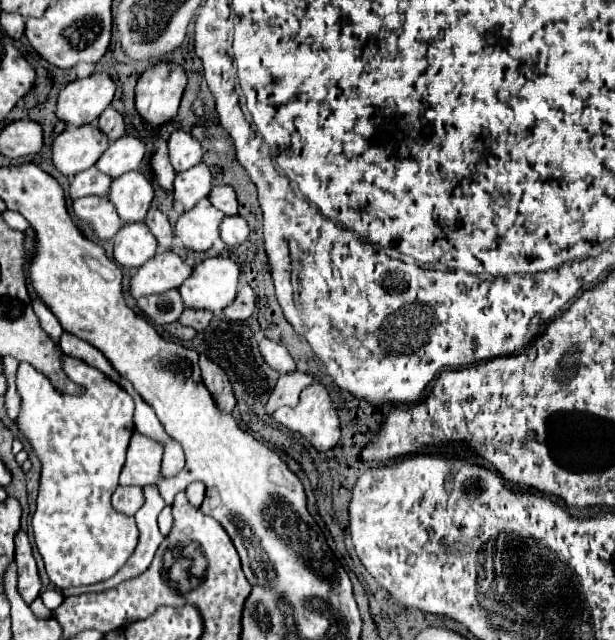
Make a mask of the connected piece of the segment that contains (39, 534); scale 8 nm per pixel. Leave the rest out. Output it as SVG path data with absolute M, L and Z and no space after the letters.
M62 355L62 369L70 381L82 385L84 395L58 393L50 381L32 365L20 363L16 371L16 389L20 395L20 413L16 417L18 431L30 443L32 451L42 463L42 481L38 507L32 517L34 541L44 559L46 573L58 589L92 585L110 579L120 571L138 545L138 527L134 517L116 511L110 503L114 489L119 485L119 475L125 463L128 441L134 431L132 413L134 401L116 383L106 379L98 369Z

